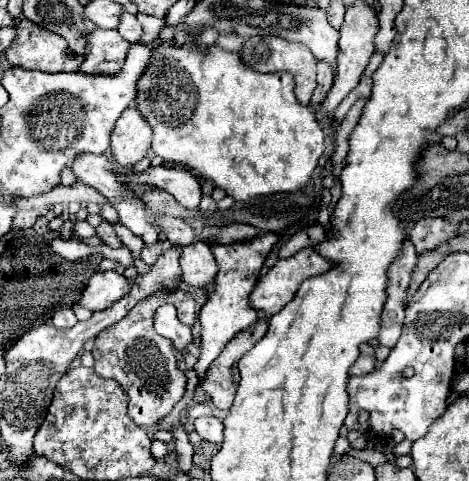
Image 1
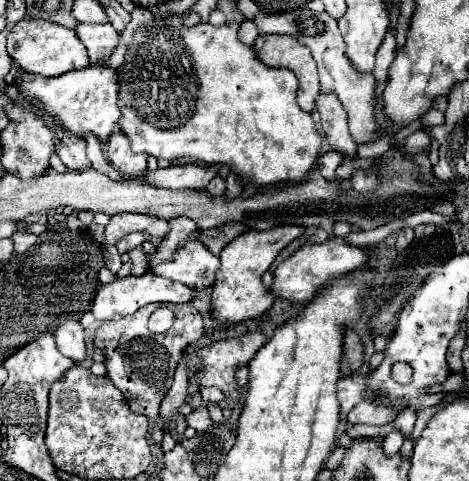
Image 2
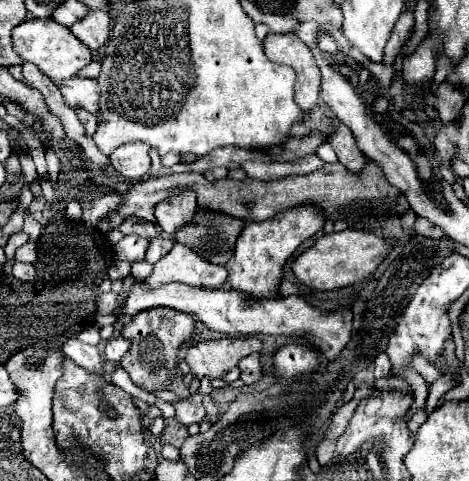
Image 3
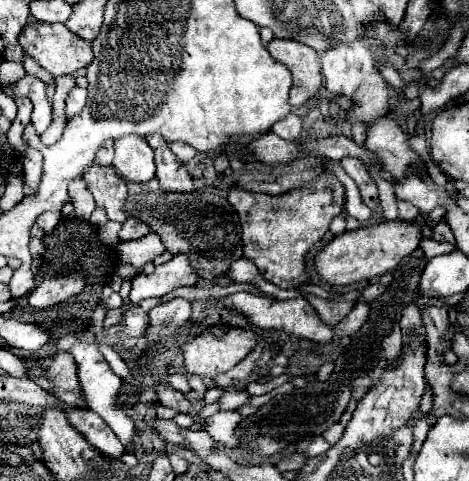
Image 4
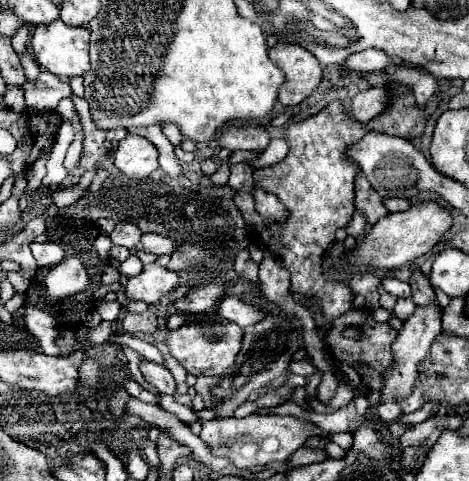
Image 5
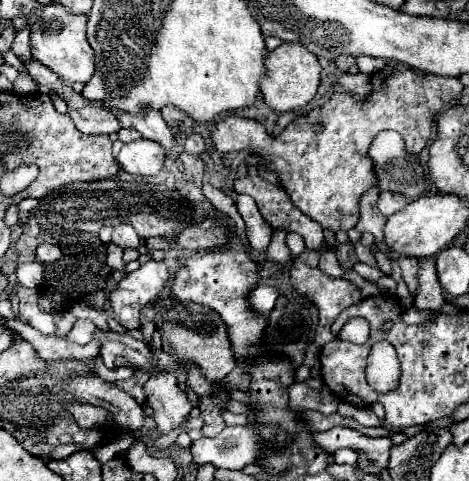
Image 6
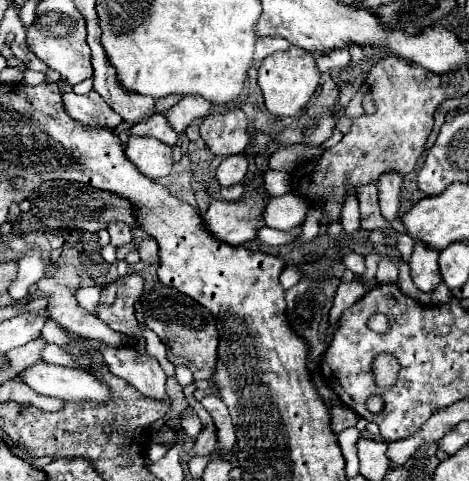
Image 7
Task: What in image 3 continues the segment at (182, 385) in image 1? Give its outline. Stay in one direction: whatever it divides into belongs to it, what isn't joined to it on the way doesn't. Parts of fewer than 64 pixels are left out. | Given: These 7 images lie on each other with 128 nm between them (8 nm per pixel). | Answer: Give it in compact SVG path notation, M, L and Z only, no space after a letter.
M152 308L138 312L132 322L122 330L122 336L132 340L132 346L120 364L130 374L132 382L150 392L166 390L176 368L176 352L182 342L188 342L194 336L194 324L196 322L192 314L184 314L172 308Z

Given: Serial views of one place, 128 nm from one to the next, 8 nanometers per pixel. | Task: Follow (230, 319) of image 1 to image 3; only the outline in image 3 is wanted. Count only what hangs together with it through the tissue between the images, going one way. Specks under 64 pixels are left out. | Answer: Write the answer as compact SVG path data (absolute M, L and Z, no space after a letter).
M294 206L292 210L276 214L274 218L264 222L246 220L246 226L238 236L234 256L226 264L230 288L242 290L258 298L274 298L272 292L278 290L278 286L282 284L286 260L296 252L296 248L304 240L320 232L324 228L324 222L326 216L316 206Z

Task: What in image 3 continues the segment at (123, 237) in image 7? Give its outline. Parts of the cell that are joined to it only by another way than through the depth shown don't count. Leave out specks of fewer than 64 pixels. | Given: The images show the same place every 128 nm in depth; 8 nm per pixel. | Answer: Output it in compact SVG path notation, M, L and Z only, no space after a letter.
M132 216L132 218L126 218L116 230L110 230L108 238L110 238L110 244L115 245L120 238L132 234L151 240L156 236L157 231L153 223Z

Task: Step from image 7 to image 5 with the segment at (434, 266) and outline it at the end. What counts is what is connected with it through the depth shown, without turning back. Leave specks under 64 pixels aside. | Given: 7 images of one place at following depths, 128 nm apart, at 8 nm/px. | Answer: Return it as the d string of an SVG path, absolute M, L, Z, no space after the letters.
M428 304L424 308L416 306L414 314L402 324L402 330L398 332L396 342L392 344L392 354L394 354L394 366L392 370L386 374L384 380L384 388L382 388L382 402L394 402L400 398L408 398L414 390L414 382L418 376L418 364L424 360L424 356L428 354L432 342L436 340L436 336L442 332L442 310L438 304Z

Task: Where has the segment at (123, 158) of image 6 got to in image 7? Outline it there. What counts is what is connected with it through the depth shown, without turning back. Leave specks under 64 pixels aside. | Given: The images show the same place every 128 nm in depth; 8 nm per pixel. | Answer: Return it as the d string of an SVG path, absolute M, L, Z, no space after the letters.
M130 136L126 156L152 180L168 176L172 170L172 148L154 136Z

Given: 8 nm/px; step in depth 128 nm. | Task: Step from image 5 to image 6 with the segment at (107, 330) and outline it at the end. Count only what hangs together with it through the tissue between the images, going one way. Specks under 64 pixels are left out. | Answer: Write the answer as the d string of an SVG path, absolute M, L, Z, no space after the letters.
M5 319L5 324L10 328L16 328L20 332L20 336L32 344L32 348L36 350L36 356L40 356L46 362L54 362L54 360L90 360L94 356L98 356L100 346L96 344L96 340L92 340L86 346L78 346L72 344L68 338L58 338L58 336L46 336L40 334L36 328L26 326L17 319Z

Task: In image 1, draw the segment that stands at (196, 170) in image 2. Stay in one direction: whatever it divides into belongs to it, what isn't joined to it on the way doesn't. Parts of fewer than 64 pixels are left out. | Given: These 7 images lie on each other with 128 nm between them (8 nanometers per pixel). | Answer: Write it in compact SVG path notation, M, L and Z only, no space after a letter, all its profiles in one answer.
M154 166L144 172L130 172L130 174L116 172L116 176L120 176L120 180L124 180L126 184L148 184L154 188L164 188L166 192L176 196L176 200L184 208L196 208L202 200L202 186L198 178L186 168Z

